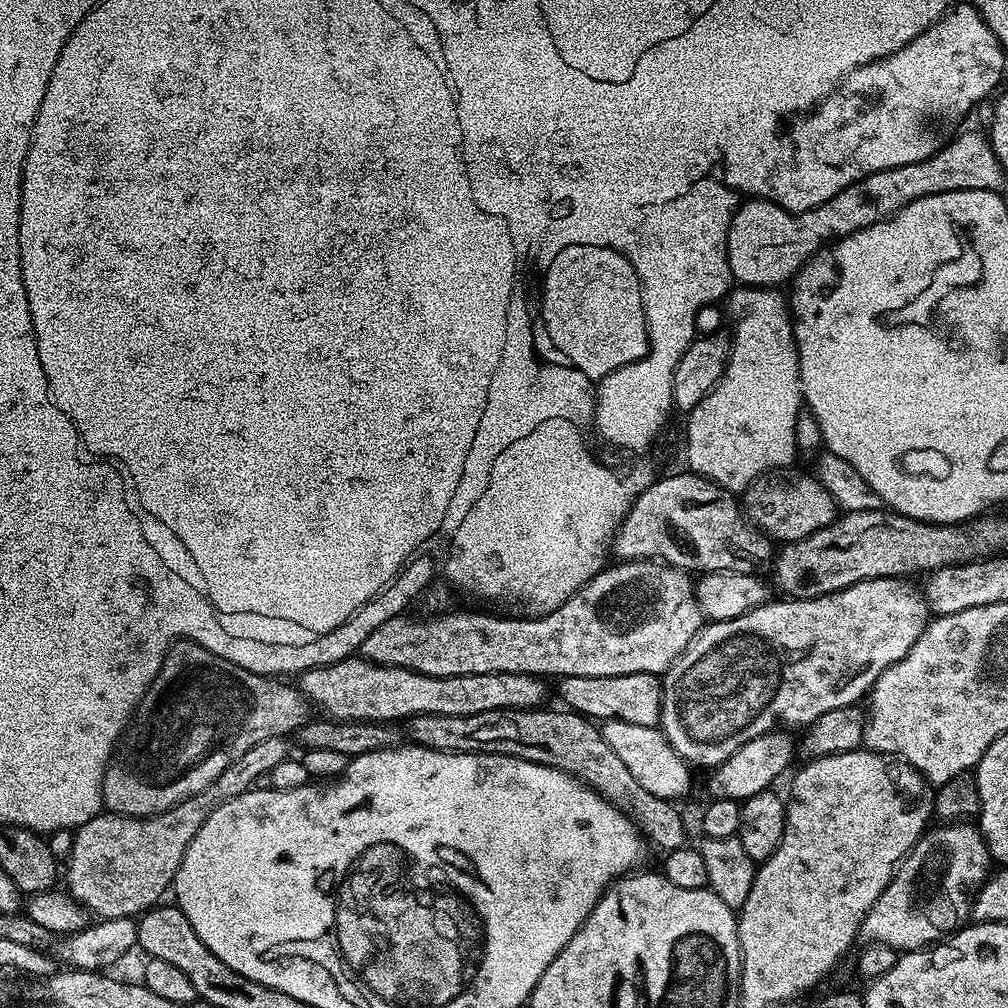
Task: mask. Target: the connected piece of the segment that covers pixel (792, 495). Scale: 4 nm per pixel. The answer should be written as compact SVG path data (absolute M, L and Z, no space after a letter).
M799 467L773 468L771 472L765 472L759 476L755 482L746 490L748 496L748 508L746 504L746 515L765 536L776 542L791 542L801 540L818 530L822 530L826 525L831 524L838 515L838 509L834 498L818 482L811 471L799 472Z

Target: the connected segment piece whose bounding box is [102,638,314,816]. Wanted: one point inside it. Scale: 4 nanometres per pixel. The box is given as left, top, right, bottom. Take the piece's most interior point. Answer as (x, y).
(200, 713)

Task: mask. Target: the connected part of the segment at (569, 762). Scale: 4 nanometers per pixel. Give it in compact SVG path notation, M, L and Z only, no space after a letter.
M549 706L538 708L499 708L498 710L482 710L482 714L414 714L403 721L402 732L408 736L413 745L438 750L439 752L489 752L529 760L535 764L545 764L551 768L562 770L566 774L575 776L588 787L599 793L604 800L609 800L621 812L625 812L632 819L633 824L640 829L645 841L649 845L657 844L663 850L685 847L684 820L680 817L677 805L670 800L663 800L643 786L626 770L622 758L606 746L603 731L589 717L581 716L579 712L563 710L555 712Z

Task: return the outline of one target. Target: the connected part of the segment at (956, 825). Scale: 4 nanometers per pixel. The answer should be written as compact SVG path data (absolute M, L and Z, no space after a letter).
M944 822L939 825L941 828L935 826L929 827L924 835L920 837L919 842L915 844L908 851L907 856L896 865L896 870L892 874L892 880L886 886L886 890L882 890L882 894L874 902L872 909L866 914L864 919L864 926L862 929L862 936L865 941L873 944L885 944L897 950L920 950L925 946L931 946L947 937L949 934L965 927L969 923L972 914L972 901L977 892L983 886L984 881L990 875L990 857L988 854L988 843L984 840L984 833L980 831L979 827L972 822Z

